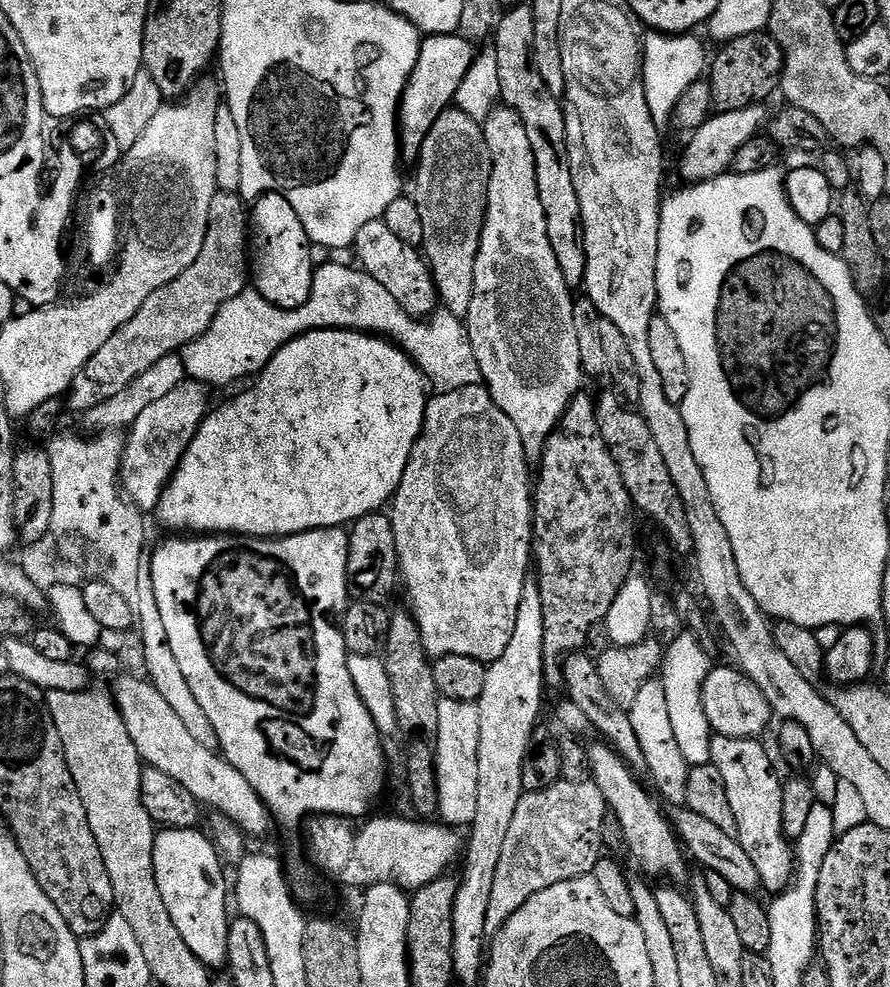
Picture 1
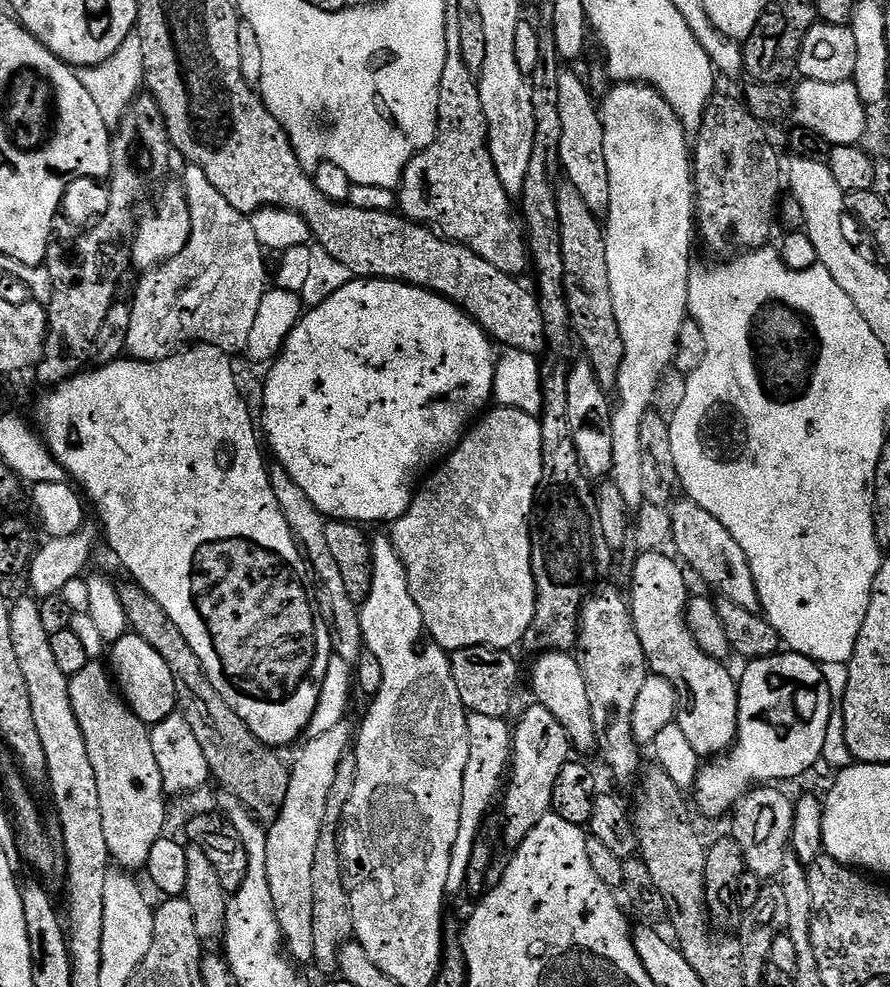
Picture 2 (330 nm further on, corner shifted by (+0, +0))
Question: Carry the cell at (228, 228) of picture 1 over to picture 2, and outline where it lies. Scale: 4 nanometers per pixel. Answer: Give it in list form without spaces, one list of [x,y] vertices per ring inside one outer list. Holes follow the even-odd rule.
[[[188,164],[185,169],[182,183],[192,219],[190,238],[182,254],[170,258],[165,264],[159,264],[157,268],[147,269],[141,275],[144,277],[136,288],[136,297],[130,300],[132,313],[126,325],[125,332],[128,333],[124,336],[127,355],[133,360],[165,360],[181,346],[195,343],[209,344],[229,354],[243,353],[248,347],[250,329],[254,326],[258,306],[270,284],[270,268],[268,272],[264,265],[266,252],[251,219],[245,213],[234,210],[234,206],[230,206],[230,202],[226,202],[226,198],[222,198],[214,186],[210,186],[200,167]]]

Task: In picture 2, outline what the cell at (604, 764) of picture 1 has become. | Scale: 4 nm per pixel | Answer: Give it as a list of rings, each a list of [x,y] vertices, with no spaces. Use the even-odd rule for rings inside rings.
[[[546,652],[532,668],[532,692],[535,703],[540,704],[562,726],[568,734],[568,741],[579,752],[596,752],[598,741],[594,730],[594,714],[590,714],[590,698],[586,694],[586,678],[582,678],[579,659],[568,652]]]

